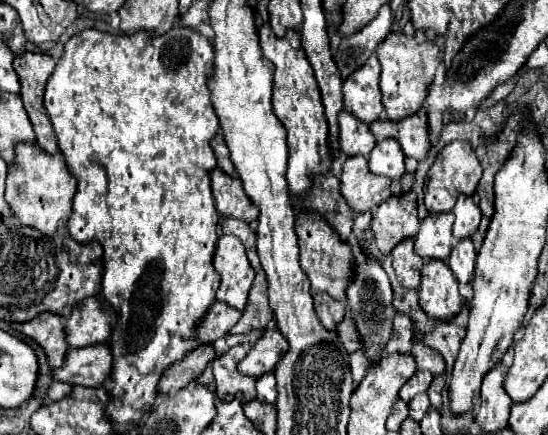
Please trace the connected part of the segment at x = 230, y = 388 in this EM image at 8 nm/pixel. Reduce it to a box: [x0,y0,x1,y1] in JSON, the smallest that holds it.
[211,346,257,402]

